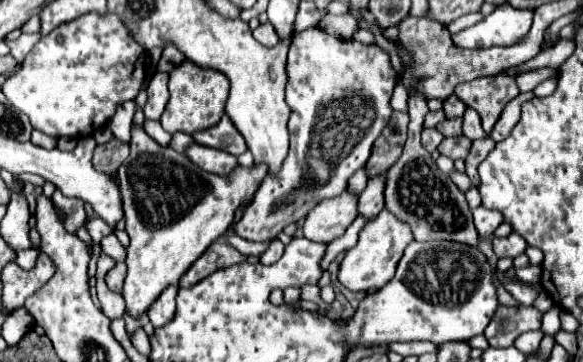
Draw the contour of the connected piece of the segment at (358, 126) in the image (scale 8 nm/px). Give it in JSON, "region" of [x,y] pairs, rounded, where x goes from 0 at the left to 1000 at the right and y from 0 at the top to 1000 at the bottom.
{"region":[[[544,72],[527,77],[503,99],[492,204],[492,287],[499,298],[496,431],[479,481],[451,492],[434,558],[403,624],[413,657],[434,669],[475,657],[492,619],[523,602],[554,547],[581,541],[595,519],[595,497],[630,453],[640,392],[674,309],[667,276],[681,193],[671,177],[671,155],[647,122],[581,110]]]}

